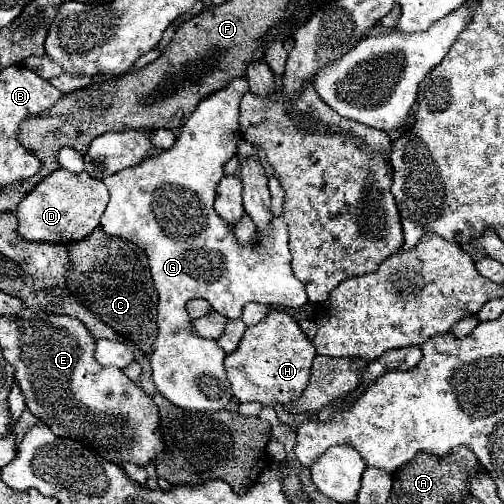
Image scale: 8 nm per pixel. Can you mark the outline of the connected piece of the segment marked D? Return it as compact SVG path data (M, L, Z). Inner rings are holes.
M56 169L52 171L48 177L44 177L18 205L18 235L26 241L58 241L58 243L74 243L74 241L82 241L84 237L88 237L98 225L100 225L100 217L104 213L108 201L108 189L106 185L102 185L100 179L90 177L86 171L82 173L70 173L64 169Z

